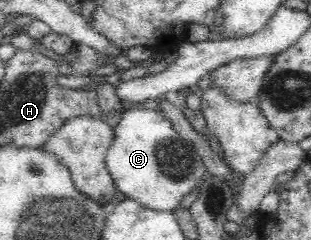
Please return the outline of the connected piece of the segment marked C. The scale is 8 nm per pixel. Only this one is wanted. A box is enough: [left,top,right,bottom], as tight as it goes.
[105,110,206,211]

